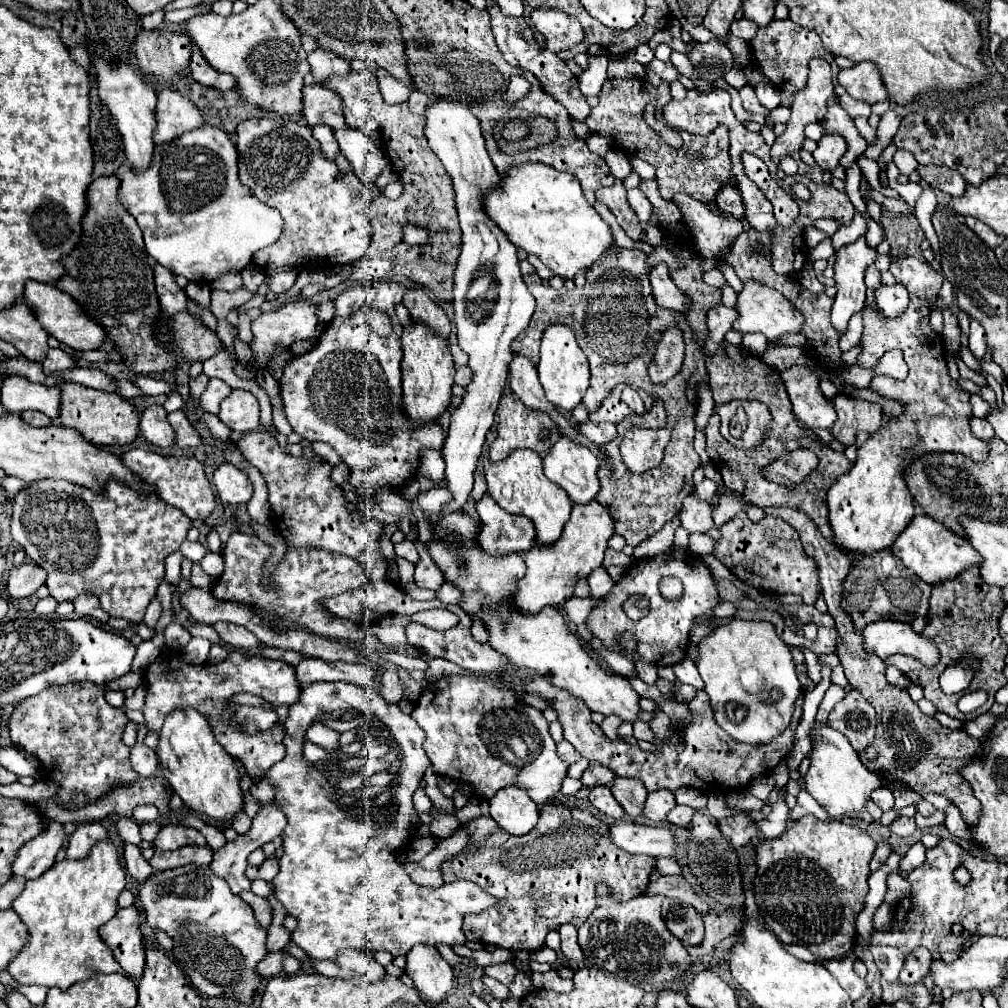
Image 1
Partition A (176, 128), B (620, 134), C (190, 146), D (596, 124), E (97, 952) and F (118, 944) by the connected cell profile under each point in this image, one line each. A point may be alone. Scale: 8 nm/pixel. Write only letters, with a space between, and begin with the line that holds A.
A
B D
C
E
F

